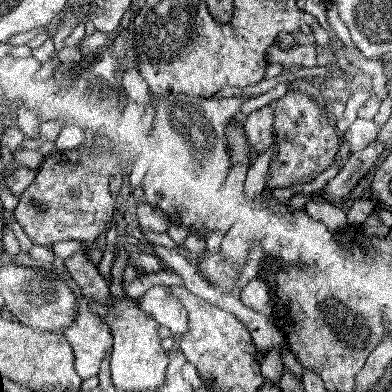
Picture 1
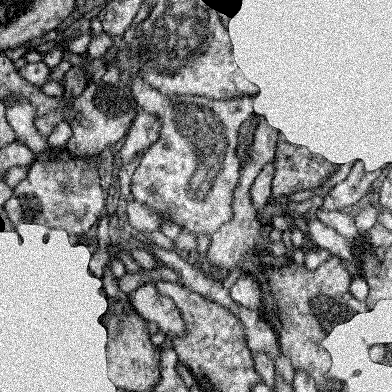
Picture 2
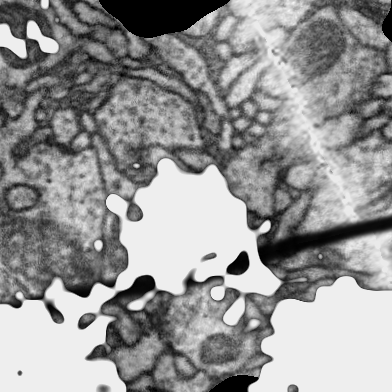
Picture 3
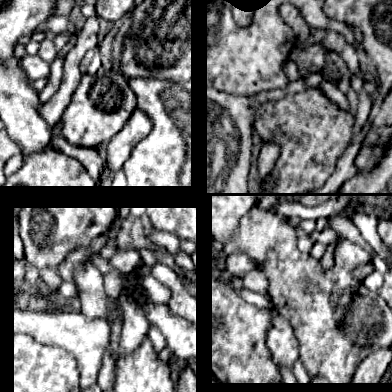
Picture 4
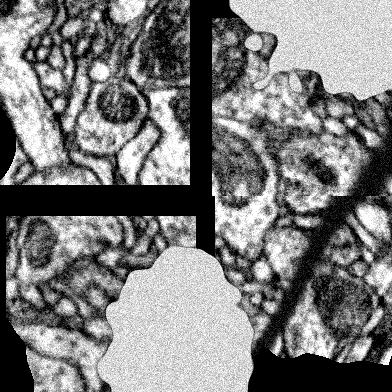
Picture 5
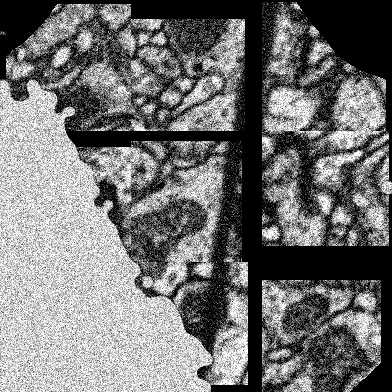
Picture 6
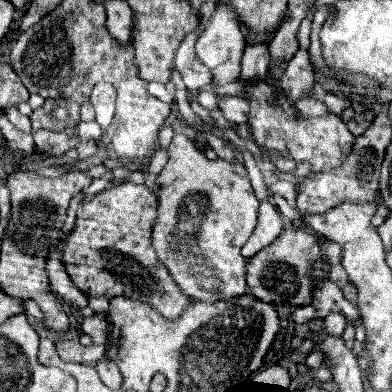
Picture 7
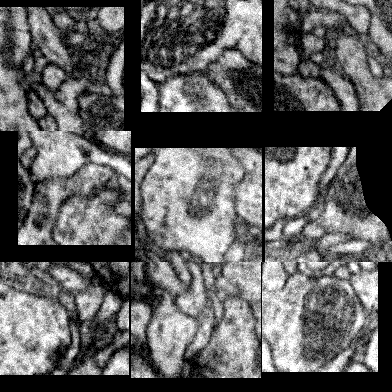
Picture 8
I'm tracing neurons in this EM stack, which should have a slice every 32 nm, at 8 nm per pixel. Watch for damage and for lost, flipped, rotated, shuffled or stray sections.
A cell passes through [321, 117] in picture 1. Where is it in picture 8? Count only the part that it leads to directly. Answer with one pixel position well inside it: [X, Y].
[284, 153]

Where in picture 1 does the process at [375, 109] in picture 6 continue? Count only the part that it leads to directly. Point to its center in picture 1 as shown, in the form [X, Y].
[138, 362]

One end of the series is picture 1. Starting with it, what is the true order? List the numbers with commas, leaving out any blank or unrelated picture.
1, 2, 3, 4, 5, 6, 7, 8

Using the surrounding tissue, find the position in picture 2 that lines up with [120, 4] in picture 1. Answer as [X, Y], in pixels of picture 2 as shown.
[129, 9]

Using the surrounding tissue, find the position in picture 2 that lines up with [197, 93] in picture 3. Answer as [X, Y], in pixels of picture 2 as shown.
[324, 194]

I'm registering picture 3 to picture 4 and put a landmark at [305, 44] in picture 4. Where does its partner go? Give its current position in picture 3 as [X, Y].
[52, 130]

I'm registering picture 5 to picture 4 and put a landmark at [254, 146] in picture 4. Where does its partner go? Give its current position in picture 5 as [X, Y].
[280, 181]

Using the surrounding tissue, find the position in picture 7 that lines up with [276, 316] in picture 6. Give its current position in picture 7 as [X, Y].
[348, 191]

